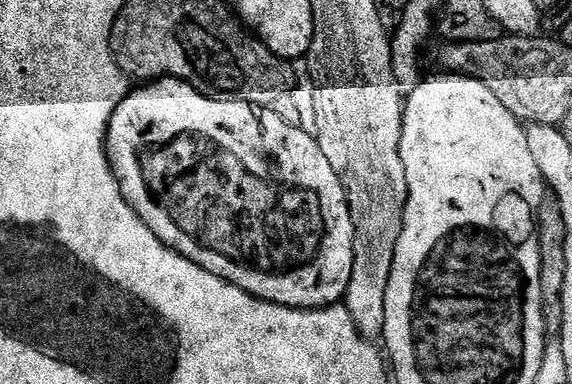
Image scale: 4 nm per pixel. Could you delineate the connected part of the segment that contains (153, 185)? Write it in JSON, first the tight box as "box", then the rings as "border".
{"box":[106,79,356,309],"border":[[[158,79],[137,87],[140,87],[137,91],[136,88],[129,90],[112,114],[108,123],[106,150],[125,201],[152,230],[154,237],[158,237],[179,255],[185,255],[190,262],[214,273],[225,283],[233,283],[256,298],[267,299],[269,303],[276,303],[280,307],[319,309],[339,304],[347,296],[354,269],[356,226],[348,208],[348,194],[344,192],[338,173],[334,173],[334,165],[326,161],[326,153],[322,153],[315,134],[308,132],[307,135],[303,126],[287,124],[271,107],[257,107],[254,103],[243,103],[237,99],[204,95],[181,79]]]}

